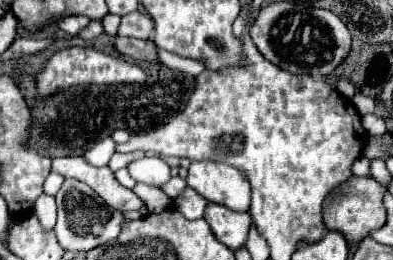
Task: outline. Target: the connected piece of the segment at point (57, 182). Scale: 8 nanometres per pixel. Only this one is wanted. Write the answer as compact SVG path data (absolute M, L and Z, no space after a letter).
M50 173L48 179L46 179L46 183L44 183L44 193L48 193L48 195L56 195L58 189L60 189L60 185L62 185L62 181L64 181L62 175L58 175L58 173Z

